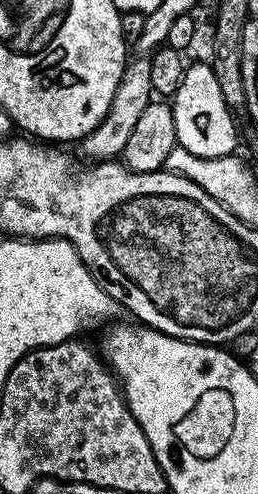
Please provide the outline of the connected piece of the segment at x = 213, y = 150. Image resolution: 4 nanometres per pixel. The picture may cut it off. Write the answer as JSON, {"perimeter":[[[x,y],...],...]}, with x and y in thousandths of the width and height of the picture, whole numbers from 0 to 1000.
{"perimeter":[[[740,130],[705,156],[705,166],[667,198],[667,219],[682,241],[690,294],[721,308],[783,318],[798,326],[841,328],[849,318],[888,318],[922,294],[922,261],[907,255],[911,231],[868,209],[841,176],[783,180],[783,140]]]}

